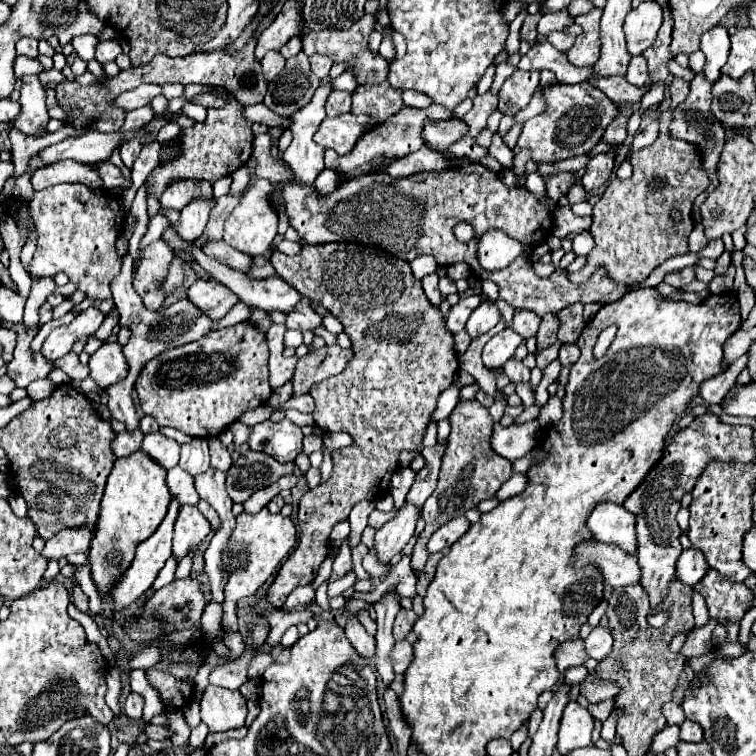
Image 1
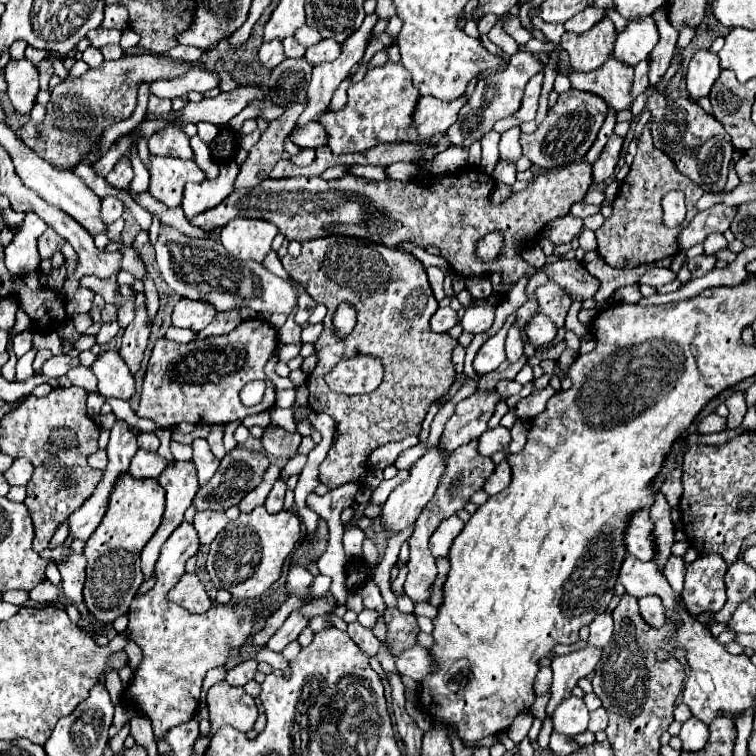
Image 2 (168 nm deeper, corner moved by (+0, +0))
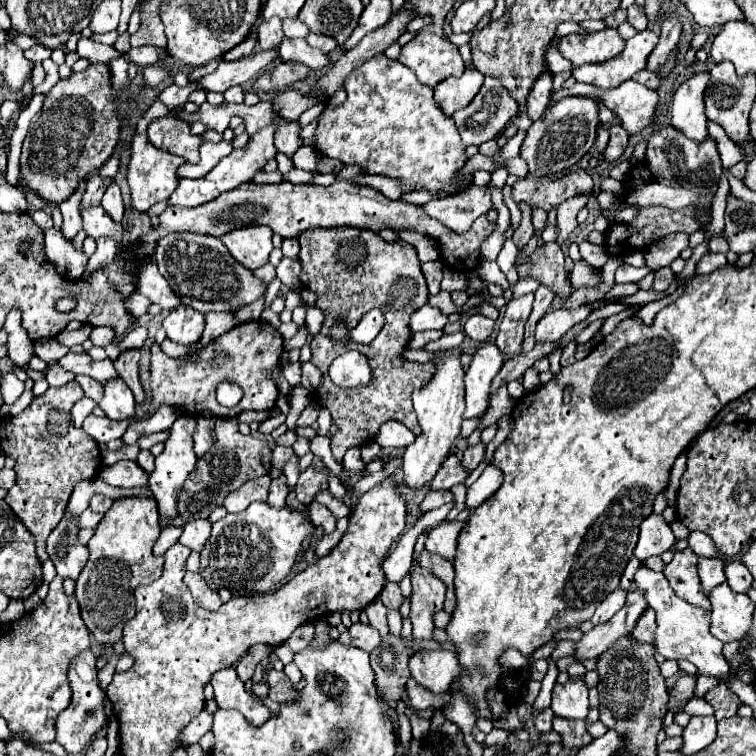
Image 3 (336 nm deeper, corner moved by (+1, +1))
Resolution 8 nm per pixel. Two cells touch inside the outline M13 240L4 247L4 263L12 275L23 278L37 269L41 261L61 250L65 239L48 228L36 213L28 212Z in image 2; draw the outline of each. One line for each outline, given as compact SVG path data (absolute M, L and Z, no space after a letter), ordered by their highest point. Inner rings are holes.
M28 212L13 240L4 247L4 263L12 275L23 278L37 269L42 259L38 253L38 237L48 228L36 213Z
M47 228L45 232L38 237L38 253L42 260L49 259L56 250L61 250L65 243L65 239L57 235L55 230Z

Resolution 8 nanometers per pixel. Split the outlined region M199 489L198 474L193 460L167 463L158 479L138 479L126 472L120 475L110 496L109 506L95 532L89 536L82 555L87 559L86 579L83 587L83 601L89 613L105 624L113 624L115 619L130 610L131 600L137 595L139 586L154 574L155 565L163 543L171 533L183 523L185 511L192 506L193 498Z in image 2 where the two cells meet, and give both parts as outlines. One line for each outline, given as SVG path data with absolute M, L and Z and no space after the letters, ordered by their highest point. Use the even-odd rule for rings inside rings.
M193 460L188 461L173 461L173 463L167 463L165 470L162 471L161 476L156 479L165 491L165 510L161 523L149 542L145 544L145 547L141 550L141 572L144 575L144 579L149 580L154 574L155 565L159 559L159 555L163 546L163 543L169 539L171 533L183 523L183 515L185 511L192 506L193 498L199 489L198 474L196 471L196 465Z
M126 472L120 475L110 496L109 506L95 532L89 536L83 548L82 555L87 559L86 579L83 587L83 601L89 613L105 624L113 624L115 619L125 615L130 610L131 600L137 595L139 586L146 580L141 572L140 553L149 539L157 531L165 510L165 491L155 479L138 479Z

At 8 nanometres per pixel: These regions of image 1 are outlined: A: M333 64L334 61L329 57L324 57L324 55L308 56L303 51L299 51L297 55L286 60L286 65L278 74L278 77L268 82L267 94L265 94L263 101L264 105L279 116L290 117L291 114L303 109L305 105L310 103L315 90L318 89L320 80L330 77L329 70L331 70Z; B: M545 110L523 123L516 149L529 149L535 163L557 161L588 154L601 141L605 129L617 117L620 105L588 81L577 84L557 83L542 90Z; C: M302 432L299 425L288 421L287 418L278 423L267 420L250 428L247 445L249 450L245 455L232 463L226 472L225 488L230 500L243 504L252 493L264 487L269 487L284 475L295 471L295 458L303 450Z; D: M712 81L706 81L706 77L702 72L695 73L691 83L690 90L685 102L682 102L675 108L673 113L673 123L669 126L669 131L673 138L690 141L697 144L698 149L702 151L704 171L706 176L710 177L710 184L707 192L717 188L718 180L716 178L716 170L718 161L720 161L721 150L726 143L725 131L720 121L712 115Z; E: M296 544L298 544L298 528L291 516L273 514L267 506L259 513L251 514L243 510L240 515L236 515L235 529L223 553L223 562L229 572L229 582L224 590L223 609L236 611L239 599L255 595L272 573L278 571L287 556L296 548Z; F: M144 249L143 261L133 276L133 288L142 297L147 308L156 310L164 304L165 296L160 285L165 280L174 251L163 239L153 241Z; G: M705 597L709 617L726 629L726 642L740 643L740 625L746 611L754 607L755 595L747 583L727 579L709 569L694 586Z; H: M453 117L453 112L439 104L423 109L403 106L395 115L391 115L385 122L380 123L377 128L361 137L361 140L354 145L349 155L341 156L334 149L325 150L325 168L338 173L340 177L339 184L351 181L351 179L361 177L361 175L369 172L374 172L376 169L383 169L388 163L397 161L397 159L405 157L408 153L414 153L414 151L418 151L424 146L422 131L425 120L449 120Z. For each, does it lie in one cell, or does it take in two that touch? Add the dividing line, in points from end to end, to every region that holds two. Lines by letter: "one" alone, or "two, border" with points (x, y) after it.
A: two, border (309, 56), (309, 68), (320, 79)
B: one
C: two, border (249, 449), (269, 453), (281, 462), (293, 462)
D: one
E: one
F: one
G: one
H: one

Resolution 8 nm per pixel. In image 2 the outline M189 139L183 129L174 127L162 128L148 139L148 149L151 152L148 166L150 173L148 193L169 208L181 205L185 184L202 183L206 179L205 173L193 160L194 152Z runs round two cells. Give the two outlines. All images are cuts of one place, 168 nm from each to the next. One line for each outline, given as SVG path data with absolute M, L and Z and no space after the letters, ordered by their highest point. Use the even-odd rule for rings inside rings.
M162 128L148 139L148 149L152 155L193 160L190 137L181 128Z
M150 154L148 193L169 208L179 207L185 184L202 183L206 175L194 160L160 157Z

